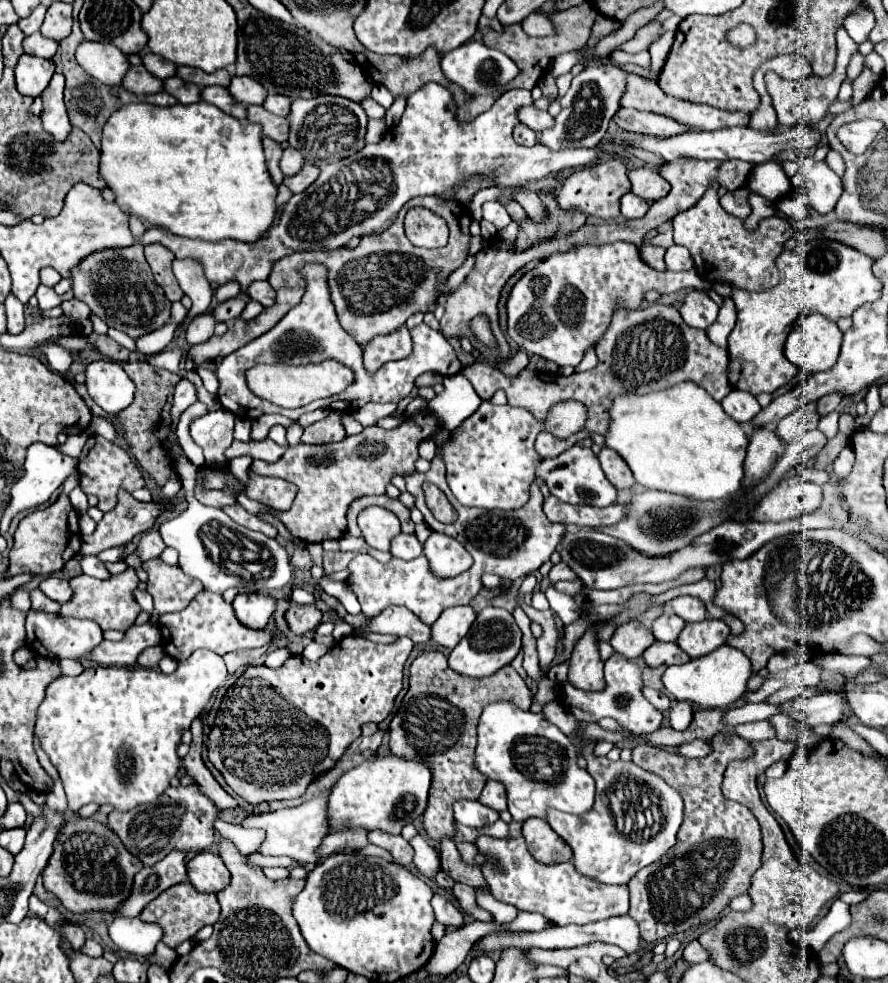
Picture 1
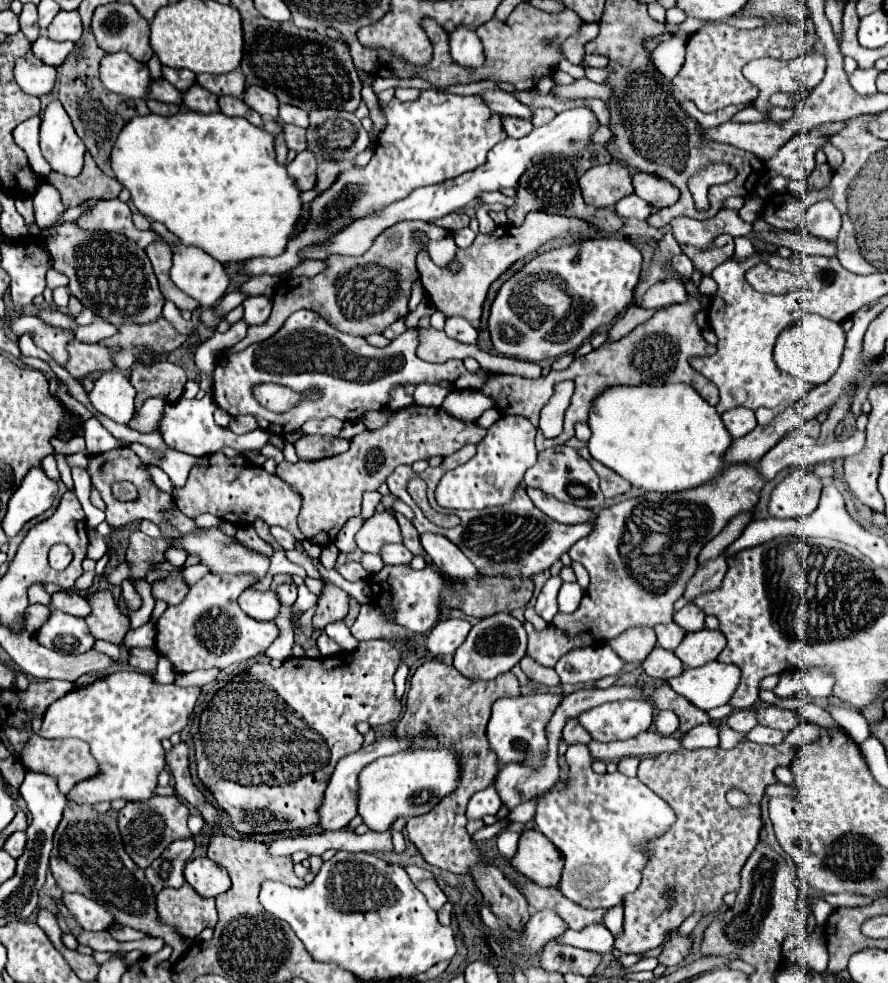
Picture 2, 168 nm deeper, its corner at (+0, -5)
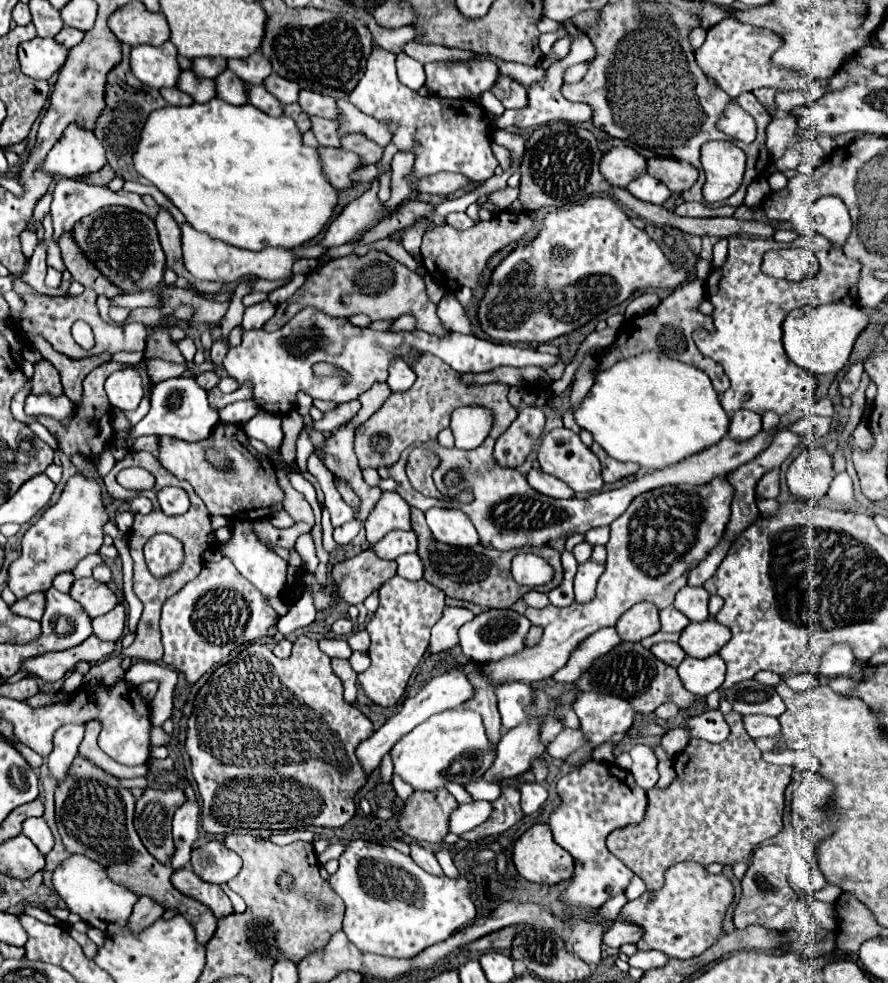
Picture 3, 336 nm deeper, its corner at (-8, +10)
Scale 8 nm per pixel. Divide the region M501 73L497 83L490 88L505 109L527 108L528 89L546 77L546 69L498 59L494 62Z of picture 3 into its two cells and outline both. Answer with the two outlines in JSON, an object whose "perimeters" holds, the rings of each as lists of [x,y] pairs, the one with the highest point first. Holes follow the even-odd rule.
{"perimeters":[[[[498,59],[494,62],[503,76],[507,76],[519,82],[524,88],[533,87],[533,83],[538,83],[546,77],[546,69],[540,66],[527,66],[517,62]]],[[[501,74],[497,83],[490,90],[503,103],[505,109],[521,110],[527,108],[528,89],[512,78]]]]}

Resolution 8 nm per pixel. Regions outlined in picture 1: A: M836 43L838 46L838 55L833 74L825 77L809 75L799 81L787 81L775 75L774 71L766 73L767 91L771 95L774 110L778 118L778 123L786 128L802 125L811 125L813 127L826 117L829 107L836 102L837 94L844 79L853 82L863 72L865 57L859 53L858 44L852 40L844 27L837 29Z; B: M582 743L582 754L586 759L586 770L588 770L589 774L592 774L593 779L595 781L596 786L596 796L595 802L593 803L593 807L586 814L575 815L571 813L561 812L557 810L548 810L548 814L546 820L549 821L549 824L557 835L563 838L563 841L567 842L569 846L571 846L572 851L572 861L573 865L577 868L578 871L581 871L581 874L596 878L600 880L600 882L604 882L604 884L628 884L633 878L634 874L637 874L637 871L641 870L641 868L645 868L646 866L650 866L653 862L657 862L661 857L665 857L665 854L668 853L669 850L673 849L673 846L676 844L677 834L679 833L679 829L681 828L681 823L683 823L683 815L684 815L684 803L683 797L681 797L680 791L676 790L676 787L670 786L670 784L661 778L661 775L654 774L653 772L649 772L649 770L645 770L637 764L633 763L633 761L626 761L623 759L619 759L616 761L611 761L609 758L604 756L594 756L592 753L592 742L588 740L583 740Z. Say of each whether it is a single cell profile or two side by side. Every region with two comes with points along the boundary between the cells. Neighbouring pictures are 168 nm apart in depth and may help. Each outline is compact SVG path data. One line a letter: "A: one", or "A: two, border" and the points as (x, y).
A: two, border (857, 50), (846, 66), (846, 78)
B: one

